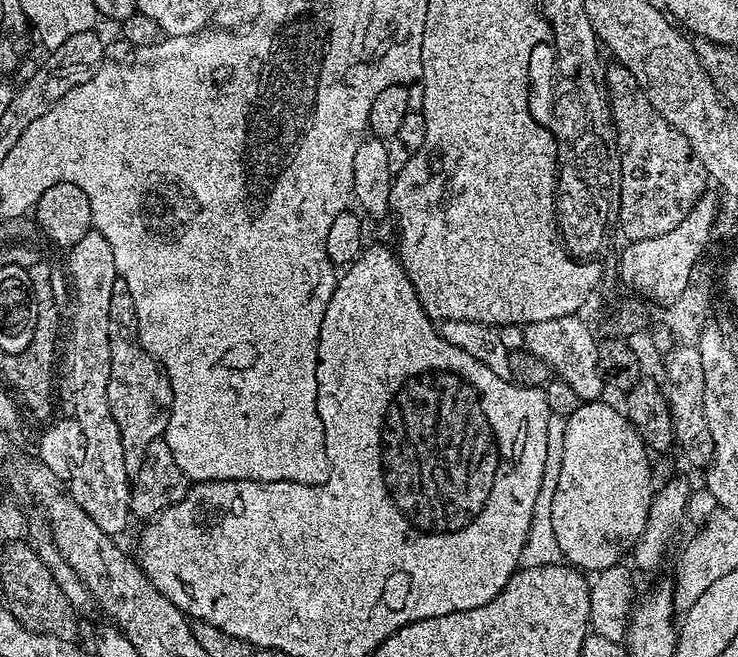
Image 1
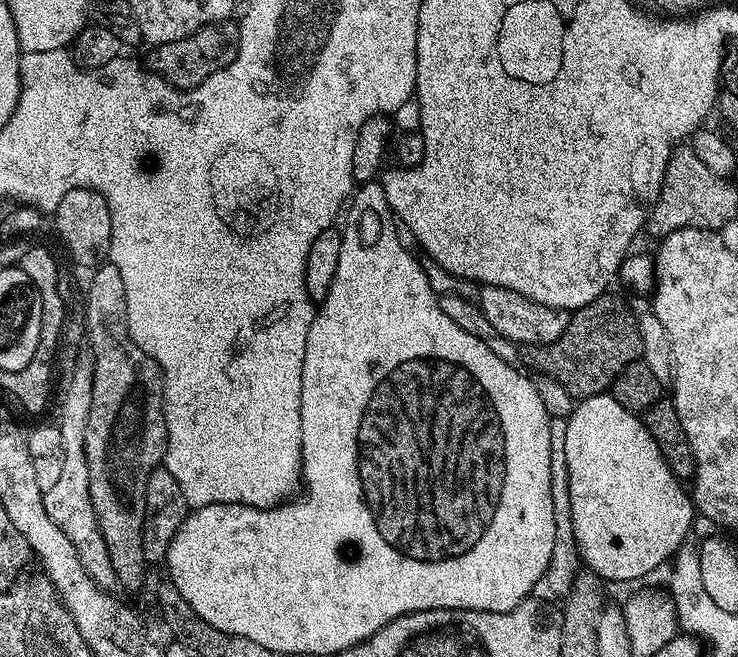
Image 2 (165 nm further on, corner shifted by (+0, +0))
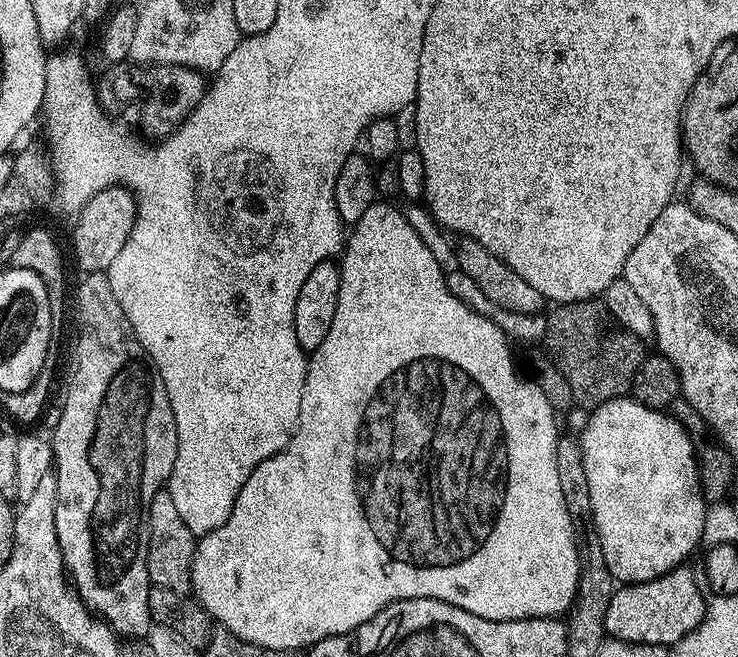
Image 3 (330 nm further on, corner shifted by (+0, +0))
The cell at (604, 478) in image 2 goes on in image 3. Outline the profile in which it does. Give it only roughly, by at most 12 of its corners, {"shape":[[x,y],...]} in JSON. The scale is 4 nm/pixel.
{"shape":[[606,402],[579,433],[609,574],[650,582],[704,535],[667,411]]}

